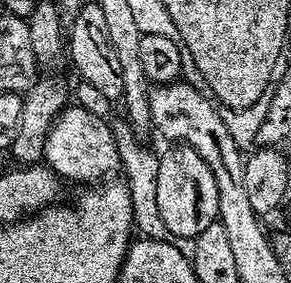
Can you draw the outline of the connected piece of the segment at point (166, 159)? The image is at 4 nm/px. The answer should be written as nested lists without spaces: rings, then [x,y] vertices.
[[[178,146],[175,152],[162,152],[159,155],[159,173],[156,174],[156,207],[160,210],[160,218],[164,218],[164,226],[168,226],[171,237],[183,236],[186,242],[193,241],[208,225],[215,223],[218,214],[218,187],[212,170],[196,154],[196,150]]]

